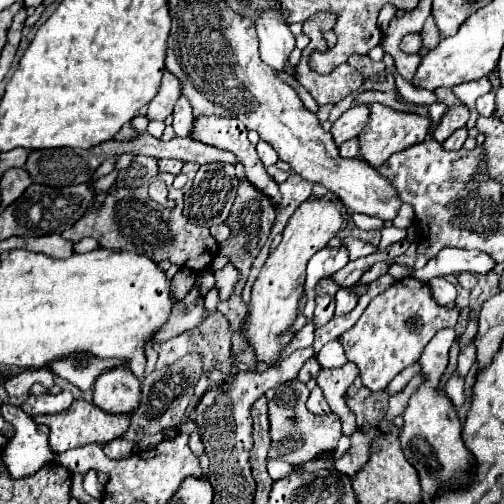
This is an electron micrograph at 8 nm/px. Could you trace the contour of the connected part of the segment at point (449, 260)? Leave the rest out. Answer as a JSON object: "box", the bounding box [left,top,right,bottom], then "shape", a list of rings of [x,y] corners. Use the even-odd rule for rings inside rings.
{"box":[414,249,496,283],"shape":[[[442,249],[438,253],[438,257],[434,257],[432,261],[428,261],[426,267],[422,269],[416,269],[414,271],[414,277],[428,283],[432,281],[434,277],[440,277],[440,275],[448,275],[448,273],[490,273],[492,269],[496,267],[496,263],[492,261],[492,257],[484,255],[482,251],[462,251],[462,249]]]}

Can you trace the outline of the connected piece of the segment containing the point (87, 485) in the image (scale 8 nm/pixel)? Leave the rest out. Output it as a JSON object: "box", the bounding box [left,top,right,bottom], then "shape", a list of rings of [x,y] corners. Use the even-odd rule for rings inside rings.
{"box":[84,471,104,499],"shape":[[[88,471],[88,473],[84,475],[84,489],[86,489],[86,493],[88,493],[90,497],[94,497],[94,499],[102,499],[102,497],[104,497],[104,487],[100,485],[100,481],[98,481],[98,477],[96,477],[96,471]]]}

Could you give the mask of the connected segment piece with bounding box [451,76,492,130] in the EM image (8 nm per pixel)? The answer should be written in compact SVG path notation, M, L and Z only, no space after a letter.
M486 76L482 77L481 80L462 83L451 88L453 94L469 108L470 118L466 124L468 130L475 127L479 116L475 107L477 98L490 92L491 89L492 85Z

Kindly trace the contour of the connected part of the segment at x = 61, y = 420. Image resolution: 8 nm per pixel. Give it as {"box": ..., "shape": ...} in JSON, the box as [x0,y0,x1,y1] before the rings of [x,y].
{"box":[34,401,130,453],"shape":[[[74,401],[68,411],[54,413],[54,415],[34,415],[34,423],[42,423],[50,429],[50,449],[52,453],[64,453],[74,447],[82,447],[88,443],[108,443],[112,439],[118,439],[126,433],[130,425],[130,415],[110,415],[100,411],[94,403],[86,401]]]}

